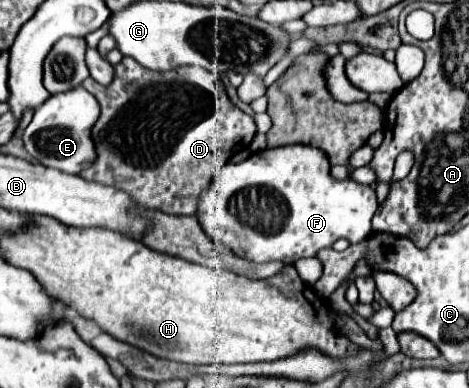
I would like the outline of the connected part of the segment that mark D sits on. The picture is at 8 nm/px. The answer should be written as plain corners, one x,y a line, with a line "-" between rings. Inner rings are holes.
124,57
114,67
114,79
108,87
98,85
92,77
82,83
98,99
100,117
92,127
96,161
84,169
80,177
118,185
140,205
156,211
194,215
202,195
200,185
208,185
214,175
208,171
220,169
234,153
250,145
256,135
254,119
232,105
228,97
214,97
214,105
210,105
210,113
206,113
202,81
212,77
206,69
186,65
172,71
158,71
158,81
134,89
134,93
126,97
126,85
130,85
130,81
146,81
146,77
150,77
150,69

